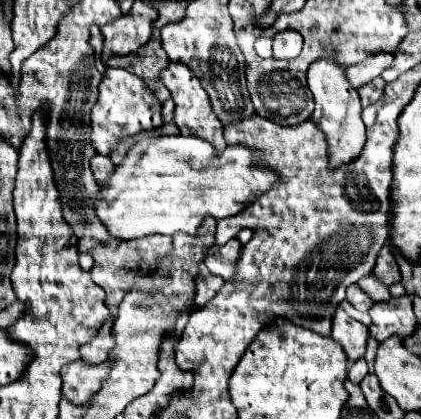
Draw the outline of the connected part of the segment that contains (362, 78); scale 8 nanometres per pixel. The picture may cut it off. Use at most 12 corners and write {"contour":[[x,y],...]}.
{"contour":[[392,54],[370,56],[346,68],[354,88],[368,84],[392,66]]}

